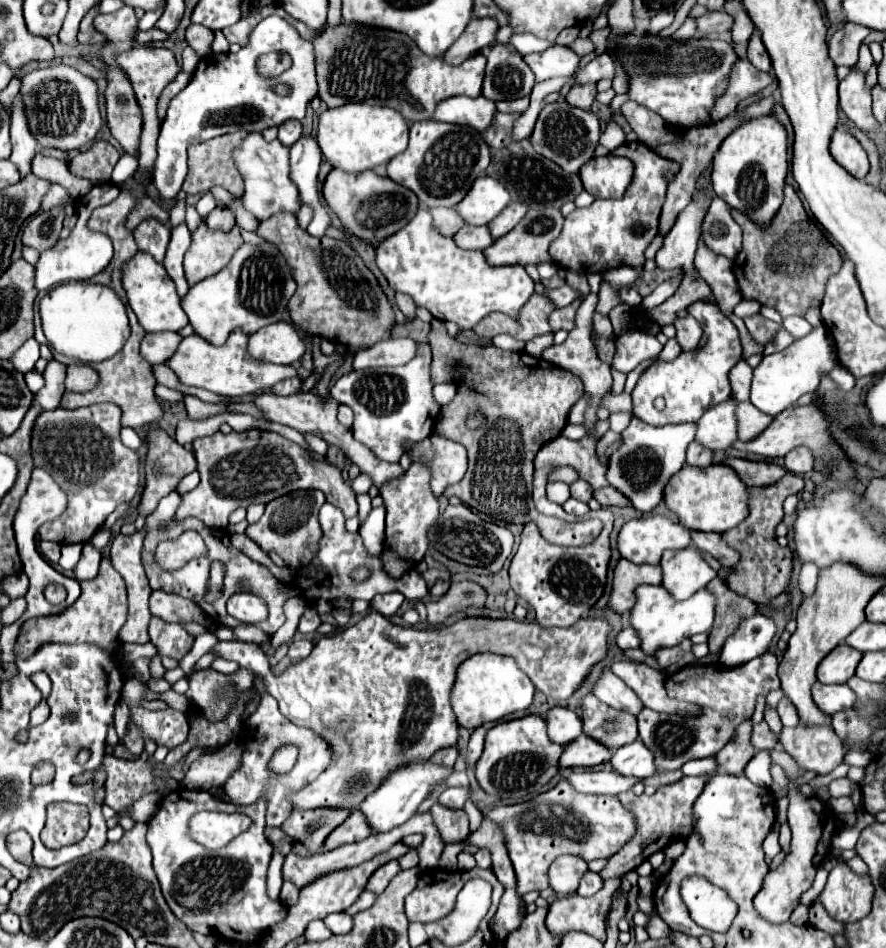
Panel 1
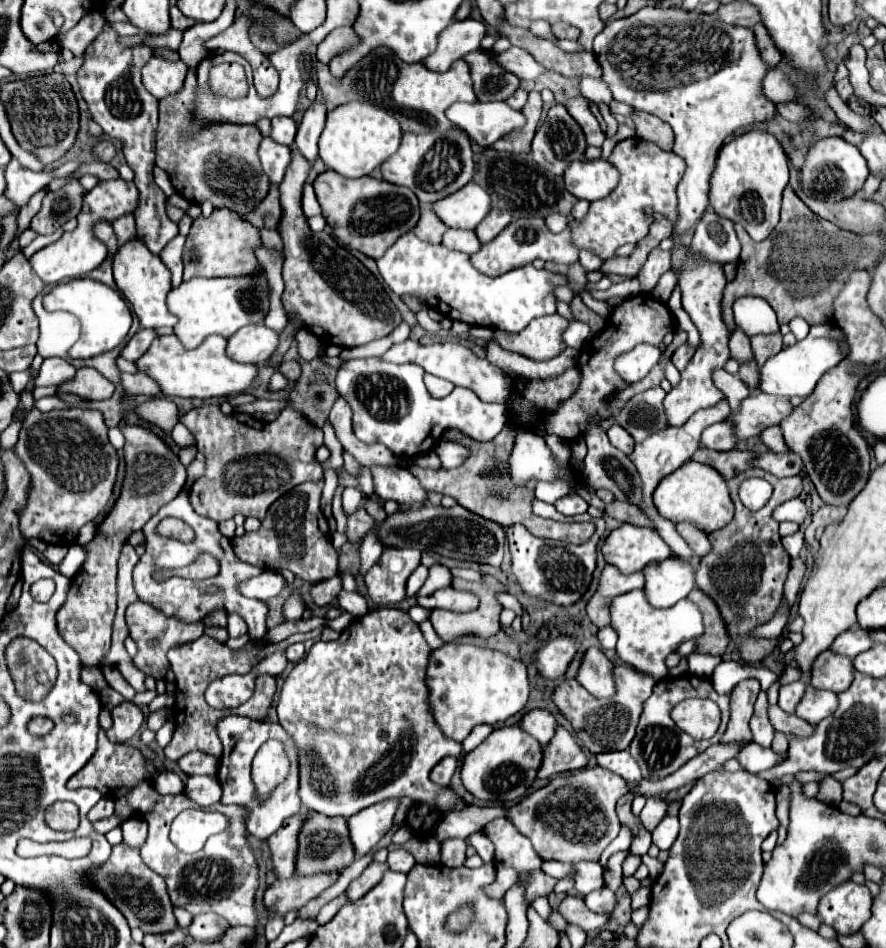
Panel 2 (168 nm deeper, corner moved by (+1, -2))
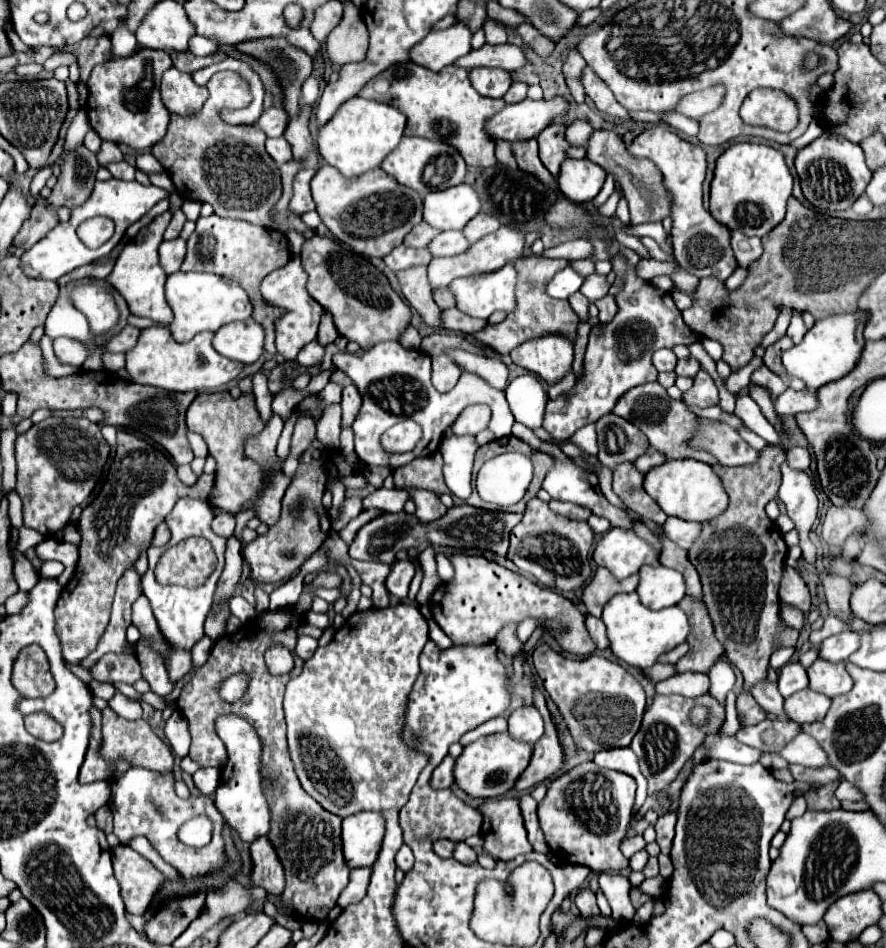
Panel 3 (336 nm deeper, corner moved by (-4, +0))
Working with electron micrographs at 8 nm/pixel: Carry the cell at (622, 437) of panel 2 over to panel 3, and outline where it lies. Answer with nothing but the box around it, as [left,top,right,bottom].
[597,414,649,468]

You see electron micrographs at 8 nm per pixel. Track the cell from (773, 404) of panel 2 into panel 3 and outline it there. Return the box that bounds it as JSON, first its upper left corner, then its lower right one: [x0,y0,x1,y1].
[775,388,817,416]

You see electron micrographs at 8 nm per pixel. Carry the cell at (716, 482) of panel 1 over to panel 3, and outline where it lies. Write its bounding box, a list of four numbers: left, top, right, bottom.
[645,460,729,522]

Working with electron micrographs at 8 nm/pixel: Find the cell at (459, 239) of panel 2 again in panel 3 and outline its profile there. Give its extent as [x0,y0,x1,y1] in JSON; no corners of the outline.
[429,232,469,256]

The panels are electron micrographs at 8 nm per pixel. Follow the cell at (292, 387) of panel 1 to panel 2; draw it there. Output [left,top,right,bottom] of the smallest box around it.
[280,360,300,380]

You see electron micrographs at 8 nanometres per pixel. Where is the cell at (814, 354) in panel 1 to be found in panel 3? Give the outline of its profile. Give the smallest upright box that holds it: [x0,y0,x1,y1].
[781,312,867,390]

